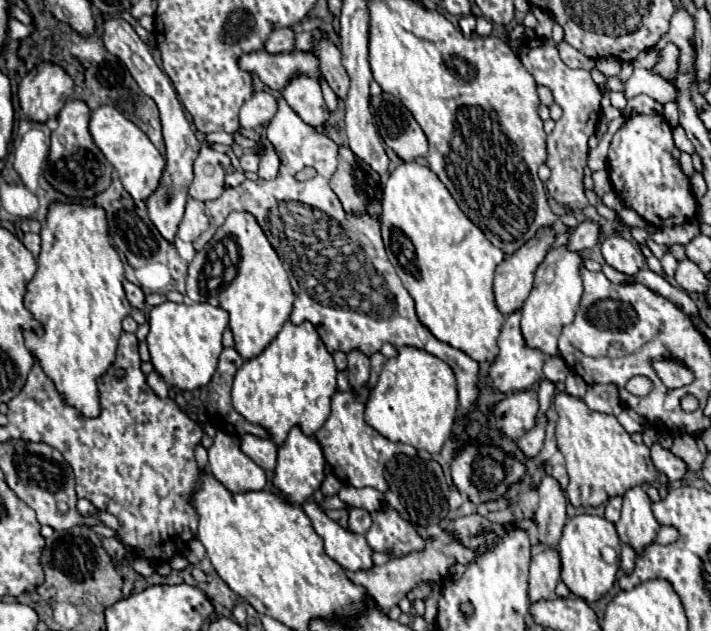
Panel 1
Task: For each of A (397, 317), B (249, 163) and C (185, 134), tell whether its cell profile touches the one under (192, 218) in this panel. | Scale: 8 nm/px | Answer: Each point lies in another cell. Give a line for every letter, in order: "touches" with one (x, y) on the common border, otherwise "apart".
A: touches (209, 222)
B: apart
C: touches (182, 217)

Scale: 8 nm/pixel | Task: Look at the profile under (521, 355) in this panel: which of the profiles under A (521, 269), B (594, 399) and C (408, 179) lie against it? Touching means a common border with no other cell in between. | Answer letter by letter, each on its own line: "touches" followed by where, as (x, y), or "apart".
A: touches (512, 311)
B: apart
C: touches (497, 340)

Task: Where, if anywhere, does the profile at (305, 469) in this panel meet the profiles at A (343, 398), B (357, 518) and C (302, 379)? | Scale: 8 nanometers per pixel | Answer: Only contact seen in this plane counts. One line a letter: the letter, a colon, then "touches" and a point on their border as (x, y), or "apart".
A: touches (321, 449)
B: apart
C: touches (299, 429)

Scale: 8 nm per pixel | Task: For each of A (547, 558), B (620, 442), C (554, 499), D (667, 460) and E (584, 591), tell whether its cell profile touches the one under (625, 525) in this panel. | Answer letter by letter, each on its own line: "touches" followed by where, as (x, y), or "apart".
A: apart
B: touches (632, 487)
C: apart
D: apart
E: touches (618, 535)

